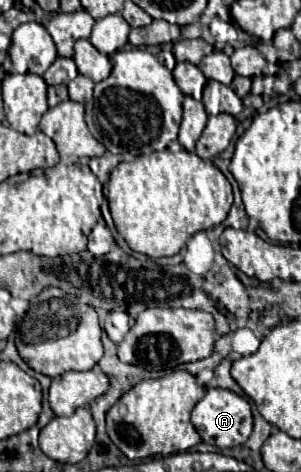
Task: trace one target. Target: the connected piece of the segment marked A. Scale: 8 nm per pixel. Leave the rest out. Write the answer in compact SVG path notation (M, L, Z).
M207 389L205 397L195 405L195 409L191 413L191 421L197 429L197 433L201 435L201 439L219 449L237 447L237 445L245 443L249 439L251 427L253 427L253 415L251 415L249 401L229 389Z

